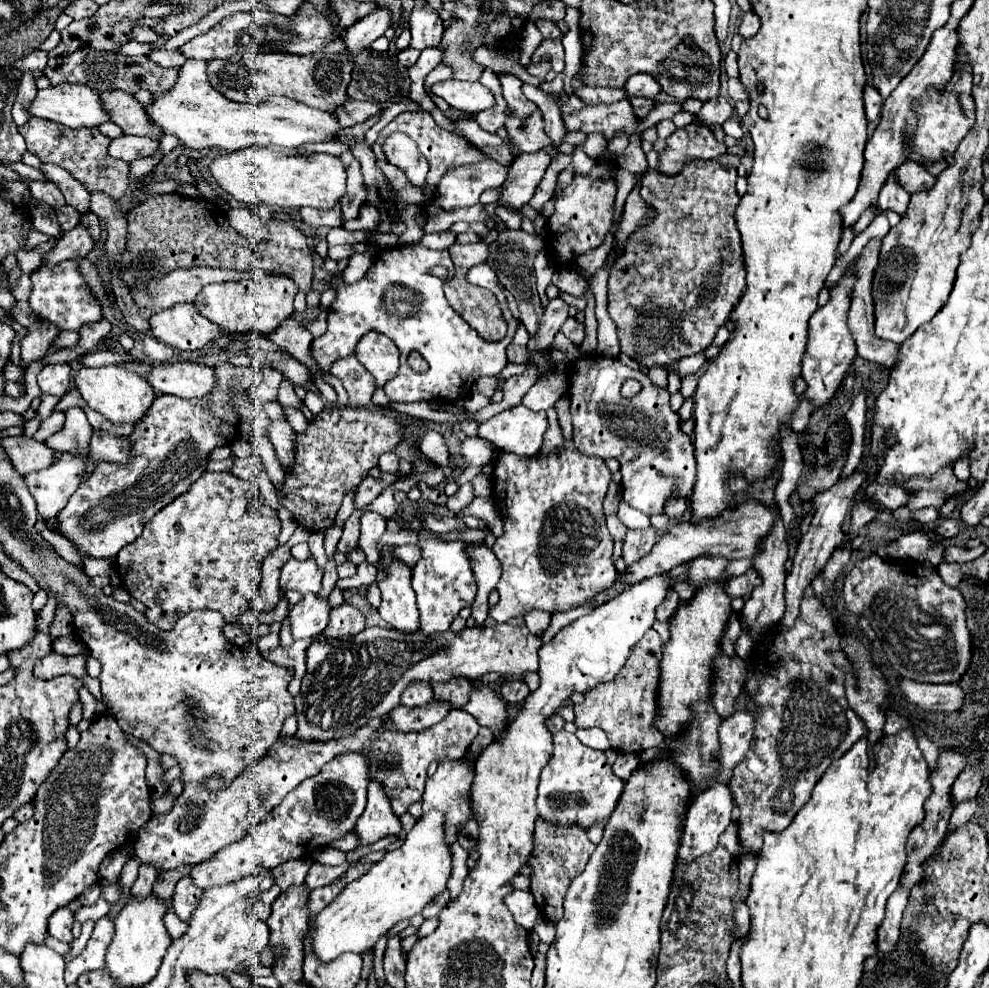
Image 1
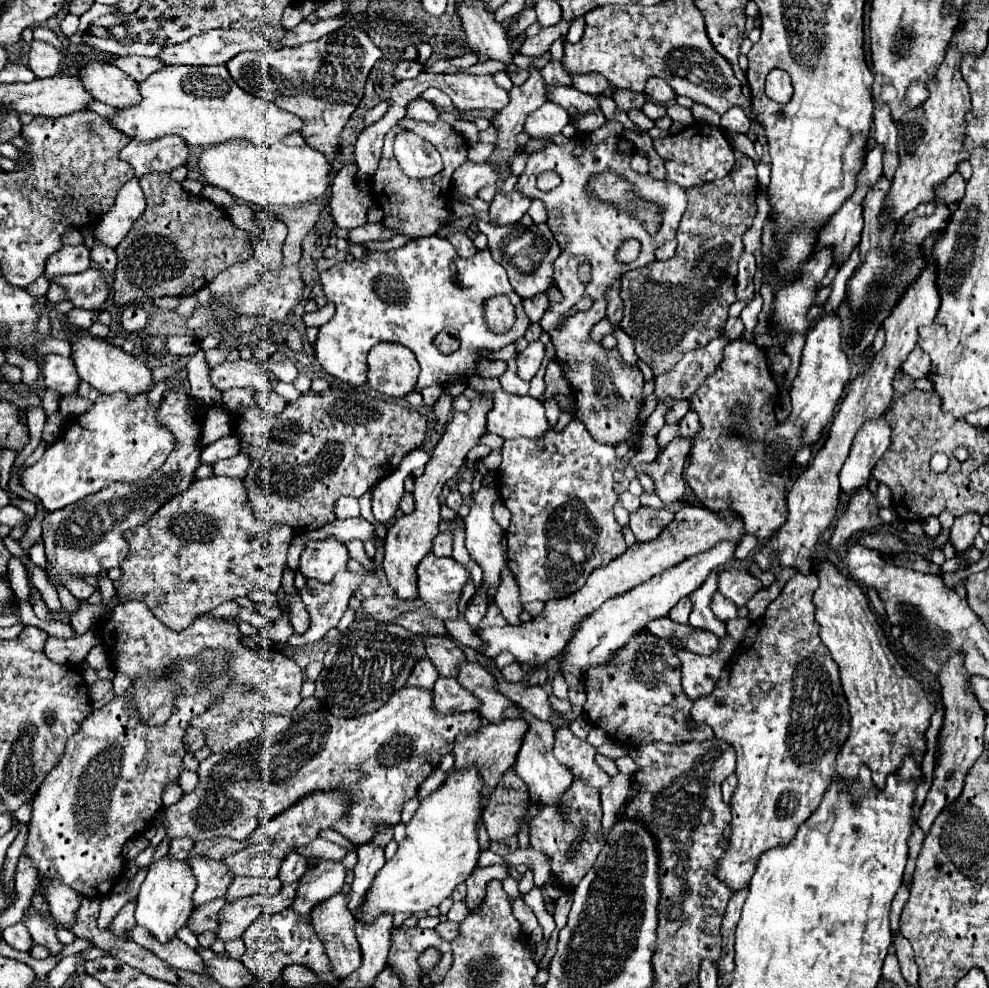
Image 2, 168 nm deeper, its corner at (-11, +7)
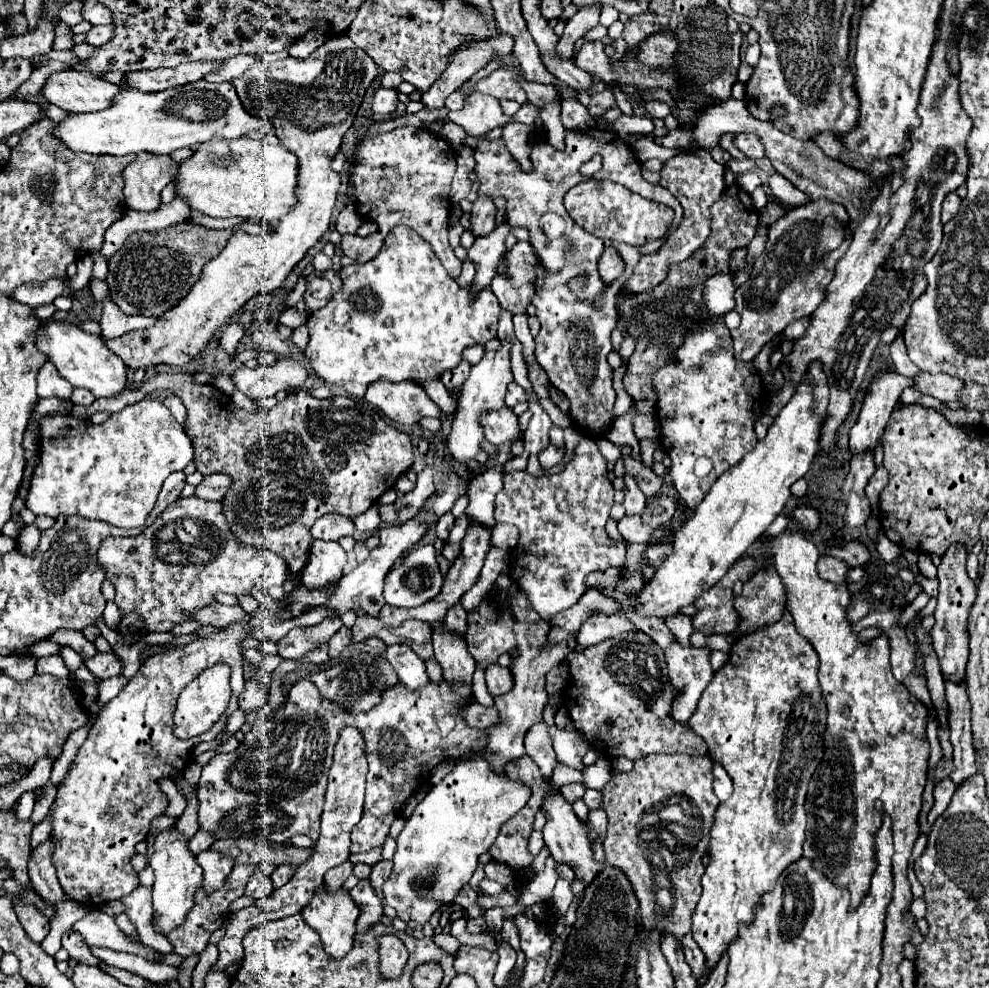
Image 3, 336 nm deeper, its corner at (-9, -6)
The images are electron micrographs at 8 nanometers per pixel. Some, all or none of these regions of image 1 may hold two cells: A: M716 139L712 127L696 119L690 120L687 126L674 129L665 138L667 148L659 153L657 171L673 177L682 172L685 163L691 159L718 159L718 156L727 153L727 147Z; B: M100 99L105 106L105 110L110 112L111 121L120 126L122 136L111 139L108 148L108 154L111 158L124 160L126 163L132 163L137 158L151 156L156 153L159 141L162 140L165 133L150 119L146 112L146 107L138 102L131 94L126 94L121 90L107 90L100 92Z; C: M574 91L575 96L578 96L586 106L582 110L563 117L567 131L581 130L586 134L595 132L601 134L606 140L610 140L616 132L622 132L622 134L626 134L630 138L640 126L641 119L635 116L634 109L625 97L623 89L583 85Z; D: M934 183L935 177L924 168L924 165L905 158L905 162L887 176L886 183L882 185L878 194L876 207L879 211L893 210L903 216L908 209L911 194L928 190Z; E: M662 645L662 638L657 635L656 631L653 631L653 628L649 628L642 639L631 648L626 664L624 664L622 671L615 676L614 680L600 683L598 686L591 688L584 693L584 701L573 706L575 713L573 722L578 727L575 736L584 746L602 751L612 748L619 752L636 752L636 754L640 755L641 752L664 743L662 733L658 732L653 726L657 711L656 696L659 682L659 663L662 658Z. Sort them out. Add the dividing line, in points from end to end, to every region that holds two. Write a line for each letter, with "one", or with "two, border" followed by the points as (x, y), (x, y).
A: one
B: two, border (122, 133), (144, 135), (155, 138), (158, 141)
C: two, border (624, 96), (613, 103), (586, 105)
D: two, border (893, 172), (896, 180), (910, 194)
E: two, border (578, 729), (580, 727), (599, 727), (605, 733), (611, 747)

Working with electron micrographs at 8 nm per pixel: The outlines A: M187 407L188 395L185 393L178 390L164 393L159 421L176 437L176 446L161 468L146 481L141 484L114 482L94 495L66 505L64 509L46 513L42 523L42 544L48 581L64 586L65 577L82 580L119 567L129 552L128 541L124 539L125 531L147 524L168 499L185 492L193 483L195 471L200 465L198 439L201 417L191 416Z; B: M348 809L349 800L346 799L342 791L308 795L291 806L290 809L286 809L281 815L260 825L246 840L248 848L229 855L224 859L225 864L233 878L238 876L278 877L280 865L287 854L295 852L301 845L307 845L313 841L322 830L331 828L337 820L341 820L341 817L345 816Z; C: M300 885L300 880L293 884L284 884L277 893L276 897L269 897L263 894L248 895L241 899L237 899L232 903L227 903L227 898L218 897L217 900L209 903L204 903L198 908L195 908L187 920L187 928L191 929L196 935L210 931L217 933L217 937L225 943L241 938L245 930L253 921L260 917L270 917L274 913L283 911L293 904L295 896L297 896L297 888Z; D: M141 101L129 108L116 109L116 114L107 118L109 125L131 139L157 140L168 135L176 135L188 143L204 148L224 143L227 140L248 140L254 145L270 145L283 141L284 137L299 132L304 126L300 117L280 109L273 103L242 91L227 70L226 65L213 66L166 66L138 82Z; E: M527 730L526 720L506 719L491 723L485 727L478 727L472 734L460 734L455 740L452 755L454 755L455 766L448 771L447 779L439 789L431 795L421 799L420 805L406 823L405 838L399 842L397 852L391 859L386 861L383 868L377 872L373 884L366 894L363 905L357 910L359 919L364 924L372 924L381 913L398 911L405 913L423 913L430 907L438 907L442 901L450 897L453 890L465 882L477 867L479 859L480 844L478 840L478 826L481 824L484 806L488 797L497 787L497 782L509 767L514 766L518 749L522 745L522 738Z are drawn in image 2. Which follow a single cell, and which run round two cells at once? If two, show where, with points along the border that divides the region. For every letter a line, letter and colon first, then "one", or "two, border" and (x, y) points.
A: one
B: one
C: two, border (227, 903), (218, 911), (216, 916), (217, 932)
D: one
E: two, border (448, 774), (466, 764), (475, 766), (483, 781), (481, 784), (481, 802), (484, 805)

